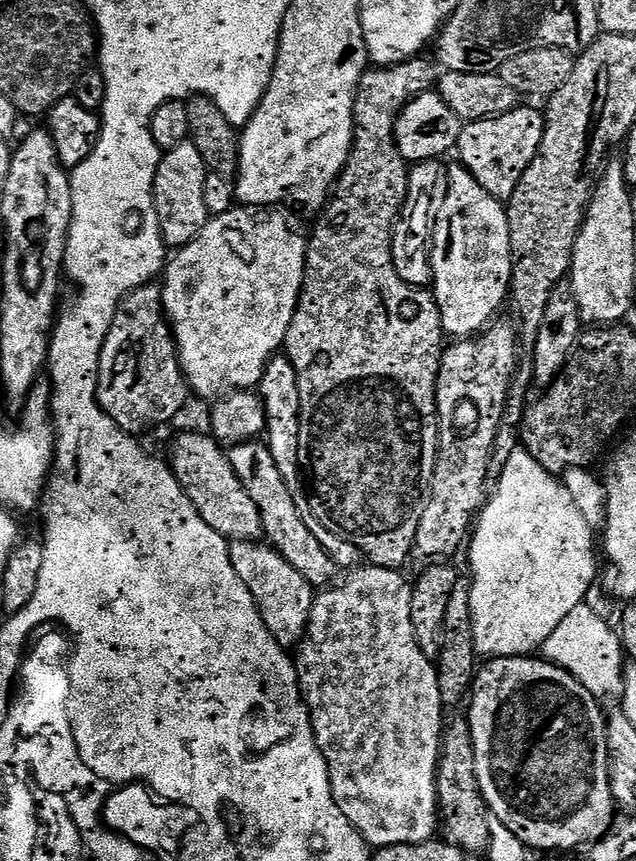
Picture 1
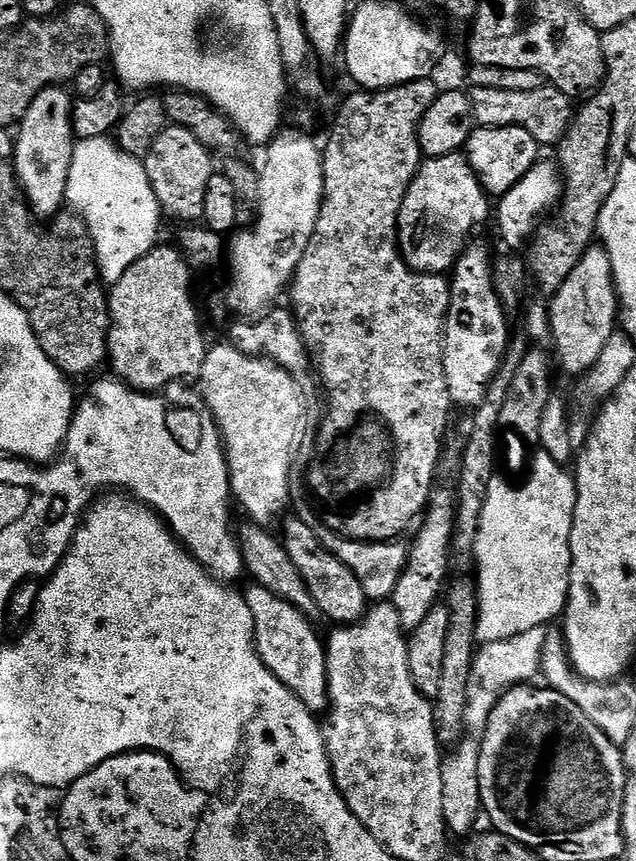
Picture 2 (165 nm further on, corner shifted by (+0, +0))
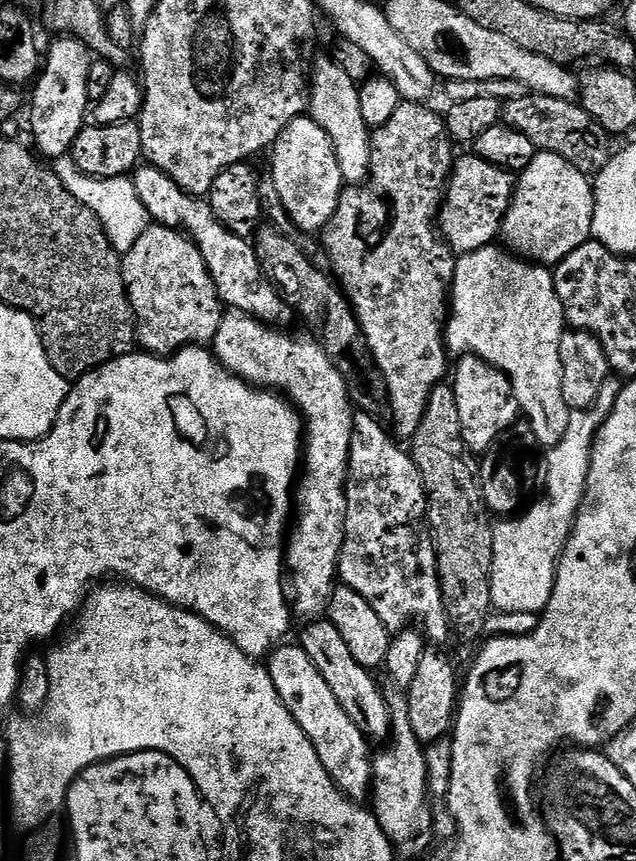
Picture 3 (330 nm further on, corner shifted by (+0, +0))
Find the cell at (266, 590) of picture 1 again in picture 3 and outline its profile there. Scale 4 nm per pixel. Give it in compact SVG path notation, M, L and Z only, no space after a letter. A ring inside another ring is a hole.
M284 642L273 648L266 660L268 673L282 702L286 706L286 710L290 710L290 714L298 722L298 726L308 735L308 740L317 751L322 766L326 766L326 774L330 774L332 781L343 790L348 799L357 802L367 801L372 790L372 761L374 759L373 749L368 749L369 737L365 736L357 724L350 722L350 714L346 714L346 710L342 710L342 706L338 706L338 698L334 698L334 690L330 690L330 686L326 686L326 678L322 678L322 674L318 674L318 666L314 666L314 662L310 662L310 654L306 654L306 650L301 648L299 643L288 643Z

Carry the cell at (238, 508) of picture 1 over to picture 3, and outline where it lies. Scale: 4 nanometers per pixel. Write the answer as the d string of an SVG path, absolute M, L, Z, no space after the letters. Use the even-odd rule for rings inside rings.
M327 618L317 619L303 625L304 633L298 637L301 648L310 654L310 662L318 666L318 674L326 678L326 686L334 690L334 698L338 698L338 706L350 714L350 722L354 722L364 732L365 736L373 741L380 740L389 735L392 730L392 712L388 708L388 696L380 689L380 684L375 680L373 673L364 668L350 654L342 634L338 634L338 626L334 626Z

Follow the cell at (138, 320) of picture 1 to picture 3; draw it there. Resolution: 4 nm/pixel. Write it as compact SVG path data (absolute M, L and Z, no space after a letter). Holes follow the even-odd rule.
M153 223L134 242L128 252L123 253L124 285L128 291L128 300L136 315L136 343L143 351L154 356L171 356L182 348L211 345L218 334L226 308L220 302L220 295L210 278L210 270L202 258L200 248L191 237L178 228L167 228Z

